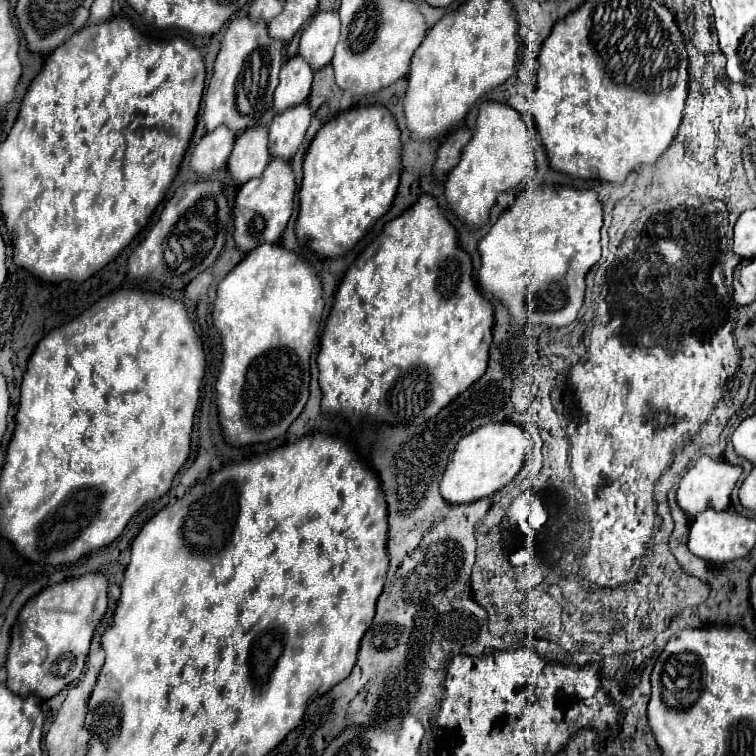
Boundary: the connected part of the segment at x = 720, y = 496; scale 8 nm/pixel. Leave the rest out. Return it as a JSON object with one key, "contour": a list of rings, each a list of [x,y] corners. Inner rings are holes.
{"contour":[[[700,456],[696,464],[690,466],[686,474],[680,478],[680,484],[676,490],[676,502],[684,510],[686,516],[694,516],[706,508],[714,508],[716,512],[726,510],[730,504],[732,488],[736,486],[740,474],[742,474],[740,466],[732,466],[724,460],[712,460],[710,456]]]}

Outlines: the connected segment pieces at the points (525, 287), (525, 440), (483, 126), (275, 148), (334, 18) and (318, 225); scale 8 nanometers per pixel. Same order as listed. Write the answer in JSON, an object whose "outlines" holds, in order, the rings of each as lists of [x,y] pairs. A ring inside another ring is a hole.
{"outlines":[[[[538,186],[536,190],[520,192],[510,208],[502,212],[490,232],[480,240],[478,252],[482,256],[482,268],[478,272],[478,284],[484,294],[498,298],[510,312],[510,318],[518,326],[554,326],[562,328],[576,320],[584,302],[584,278],[588,270],[600,260],[600,228],[602,228],[602,204],[594,190],[576,190],[566,186]]],[[[512,422],[486,424],[478,430],[464,436],[446,466],[446,472],[440,482],[440,494],[450,504],[468,504],[482,500],[500,488],[504,488],[524,466],[532,450],[532,440],[528,432]]],[[[482,102],[476,120],[476,130],[472,140],[462,150],[462,158],[454,170],[450,170],[444,192],[452,212],[466,222],[470,230],[478,230],[486,224],[490,208],[494,206],[500,192],[520,184],[536,174],[530,132],[524,124],[520,112],[500,102]]],[[[306,102],[302,106],[294,106],[294,110],[276,114],[276,118],[270,124],[270,136],[268,136],[270,156],[290,162],[306,136],[310,116],[312,110]]],[[[320,12],[304,28],[298,54],[310,62],[312,70],[320,70],[330,64],[334,48],[340,38],[340,18],[336,12]]],[[[358,106],[332,118],[312,140],[304,158],[296,236],[320,258],[340,258],[384,216],[400,178],[400,130],[384,106]]]]}

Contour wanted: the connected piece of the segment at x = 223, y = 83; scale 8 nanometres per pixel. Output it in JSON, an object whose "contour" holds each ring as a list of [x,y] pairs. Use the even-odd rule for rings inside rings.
{"contour":[[[246,16],[234,18],[222,38],[220,52],[214,62],[214,74],[208,84],[208,92],[206,92],[206,100],[204,100],[204,114],[202,114],[206,130],[212,132],[220,124],[226,124],[226,126],[230,126],[230,130],[234,134],[242,134],[246,128],[252,128],[262,118],[262,114],[272,106],[272,94],[278,86],[280,66],[282,66],[282,42],[268,36],[266,22],[254,24]]]}

